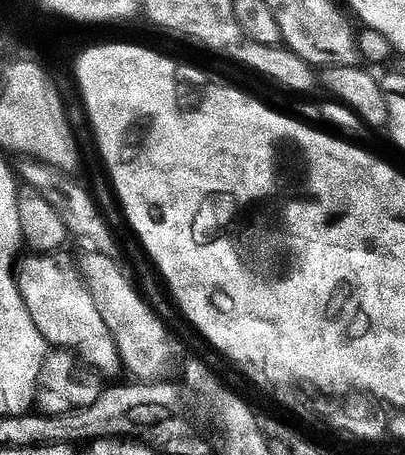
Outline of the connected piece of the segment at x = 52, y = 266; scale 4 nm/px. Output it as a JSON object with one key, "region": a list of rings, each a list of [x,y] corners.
{"region":[[[58,251],[46,255],[27,255],[17,265],[20,292],[28,305],[37,330],[48,346],[70,350],[83,365],[90,367],[104,378],[115,377],[124,372],[122,357],[109,328],[106,327],[97,304],[91,305],[93,296],[83,279],[80,266],[67,254]]]}

